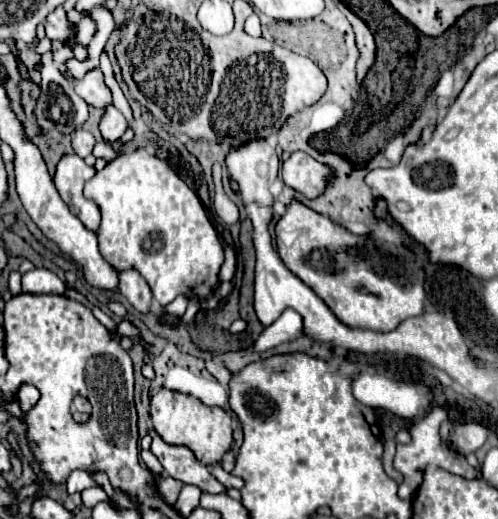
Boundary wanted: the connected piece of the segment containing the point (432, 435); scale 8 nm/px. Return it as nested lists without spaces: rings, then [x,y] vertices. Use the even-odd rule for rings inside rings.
[[[433,405],[432,409],[421,419],[409,423],[408,432],[412,437],[412,443],[408,445],[398,445],[396,447],[396,455],[394,455],[394,467],[396,471],[400,471],[404,475],[404,481],[400,483],[398,487],[398,493],[400,497],[410,497],[422,483],[422,471],[426,467],[440,467],[440,469],[446,469],[448,473],[478,473],[474,467],[470,467],[466,463],[466,457],[456,453],[452,447],[444,445],[440,441],[439,429],[441,424],[448,420],[448,412],[437,406]]]

